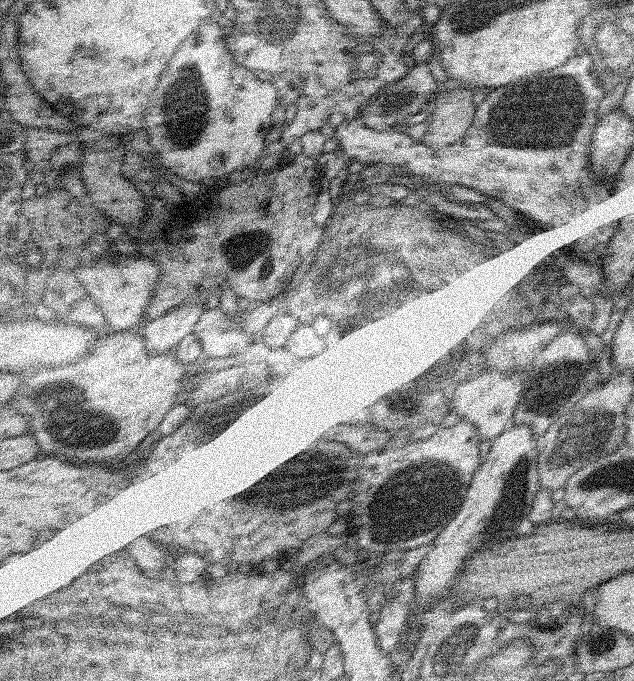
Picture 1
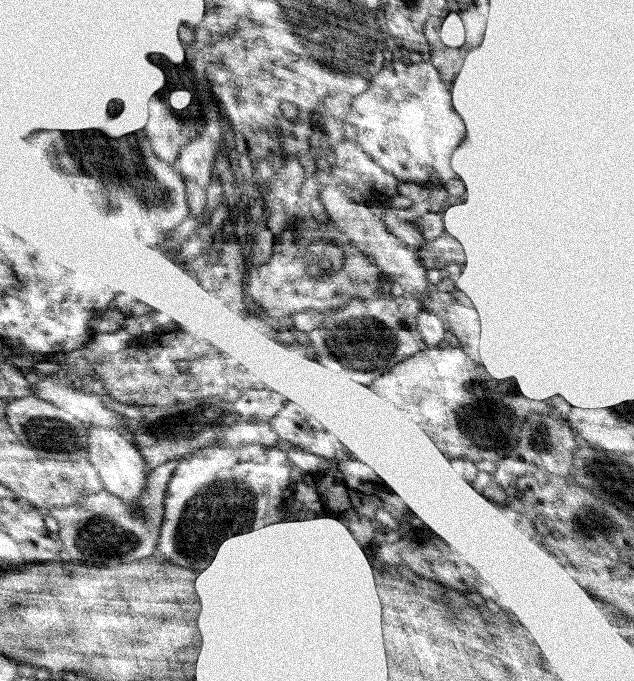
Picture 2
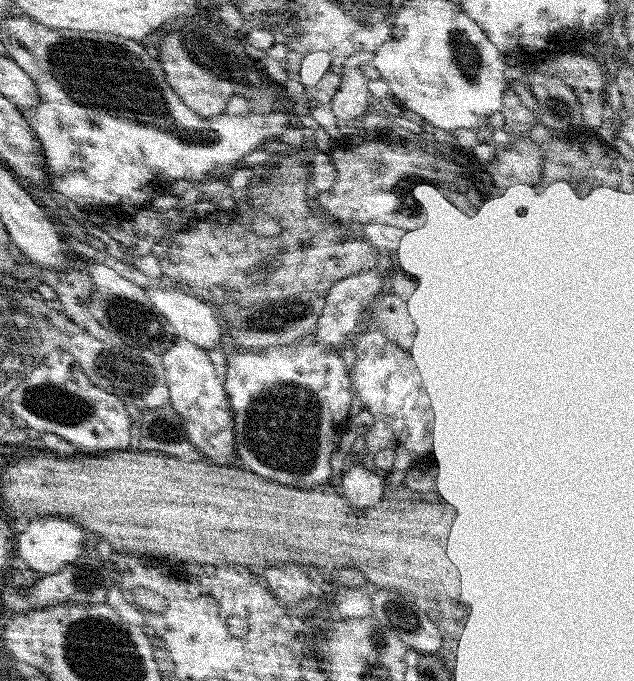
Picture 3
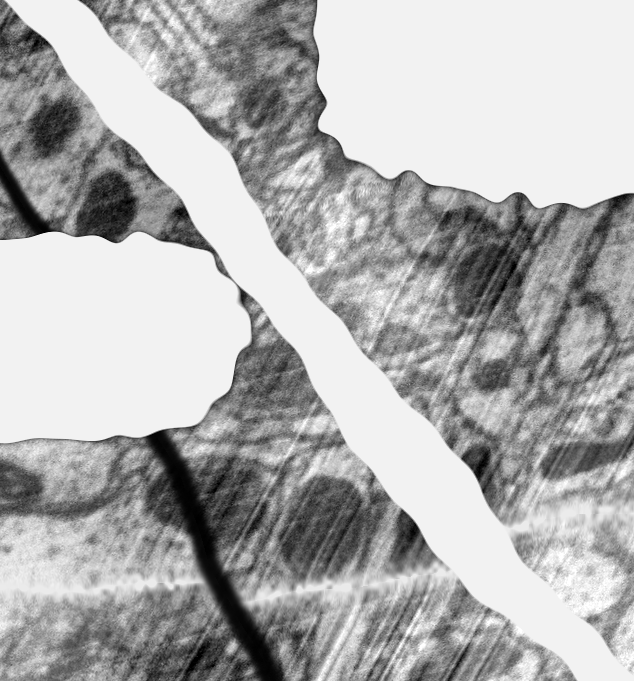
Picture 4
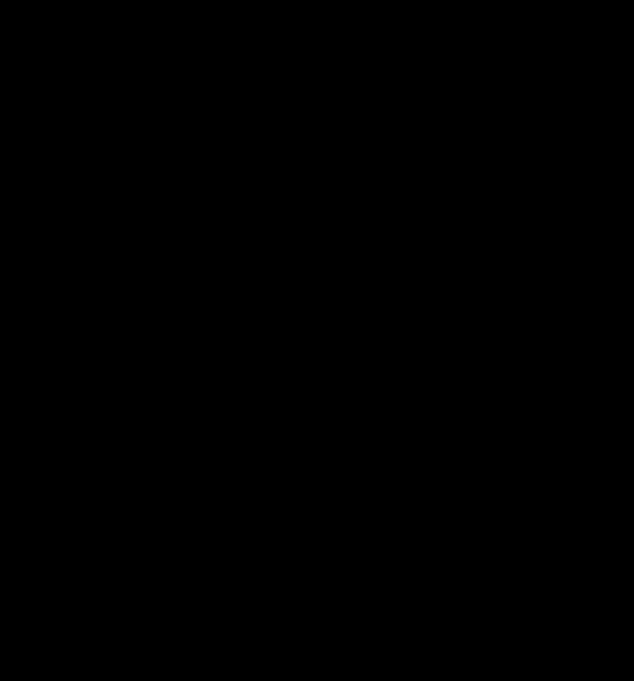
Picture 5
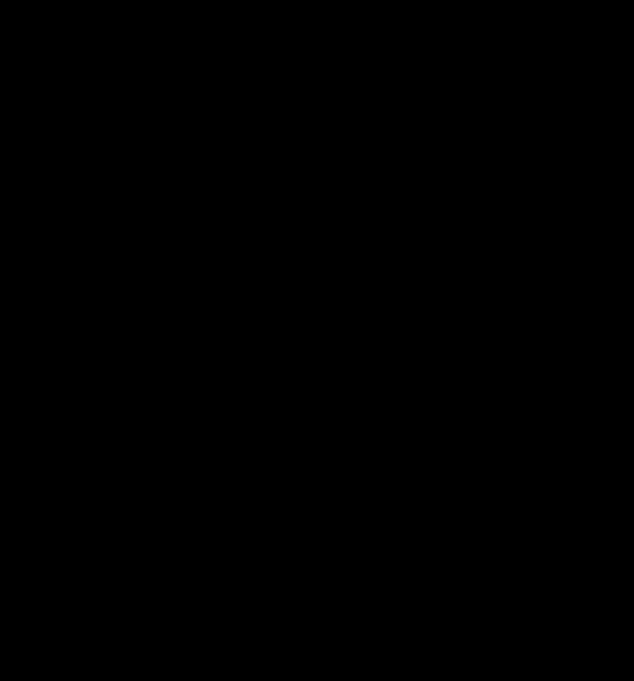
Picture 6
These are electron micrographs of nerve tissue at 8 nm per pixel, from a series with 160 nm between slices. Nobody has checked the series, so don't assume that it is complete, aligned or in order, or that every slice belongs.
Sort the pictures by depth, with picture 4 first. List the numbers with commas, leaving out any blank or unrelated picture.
4, 1, 3, 2

